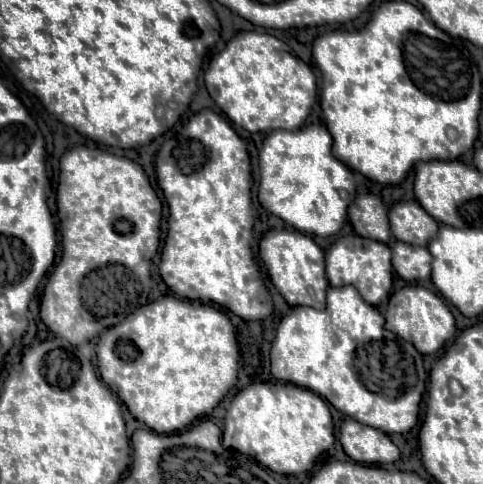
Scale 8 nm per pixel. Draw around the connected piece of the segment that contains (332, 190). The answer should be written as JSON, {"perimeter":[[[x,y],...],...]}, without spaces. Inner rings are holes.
{"perimeter":[[[306,125],[298,131],[272,131],[260,149],[258,201],[272,215],[294,229],[330,237],[346,221],[346,209],[356,195],[352,171],[332,155],[332,137],[324,125]]]}

